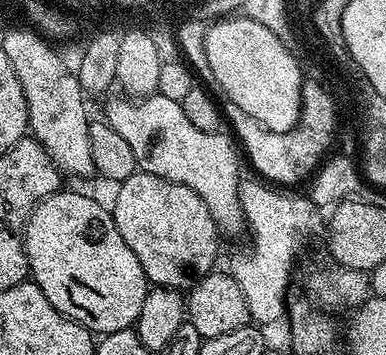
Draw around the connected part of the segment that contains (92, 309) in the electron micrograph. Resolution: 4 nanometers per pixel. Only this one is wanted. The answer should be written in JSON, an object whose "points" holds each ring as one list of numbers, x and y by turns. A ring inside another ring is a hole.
{"points":[[59,188,35,206,26,220,24,231,29,277,44,292,44,296,64,316,86,326,95,335,111,334,131,329,140,316,140,307,148,289,148,279,136,252,124,244,124,236,114,223,114,215,94,198]]}

